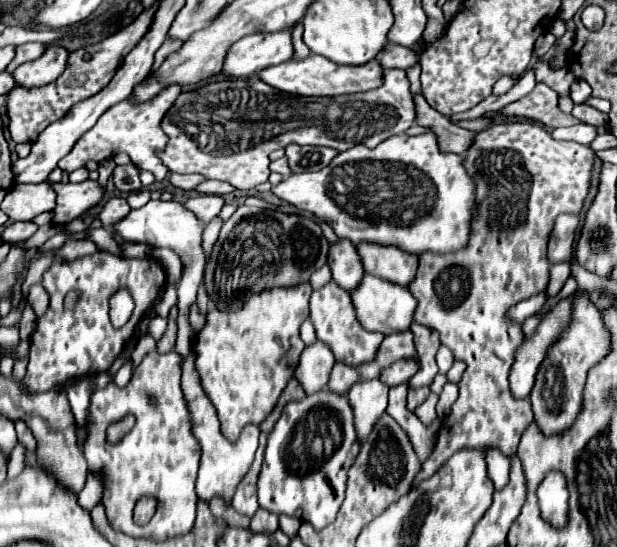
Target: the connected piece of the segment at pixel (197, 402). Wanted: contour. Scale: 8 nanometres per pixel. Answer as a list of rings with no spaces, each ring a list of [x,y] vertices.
[[[189,352],[187,360],[183,362],[183,394],[187,394],[187,404],[191,406],[191,422],[195,422],[195,436],[199,438],[201,446],[203,446],[203,456],[201,456],[201,466],[199,466],[199,478],[197,478],[197,494],[203,502],[211,502],[213,498],[220,498],[228,506],[232,503],[232,497],[235,493],[237,484],[243,480],[243,476],[247,474],[255,450],[257,450],[257,438],[259,438],[259,428],[257,426],[249,426],[241,432],[237,442],[229,442],[221,430],[219,430],[219,418],[217,418],[217,410],[211,404],[211,400],[207,398],[201,380],[199,380],[199,372],[195,366],[195,352]]]

